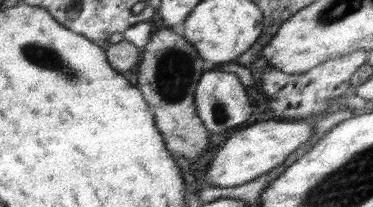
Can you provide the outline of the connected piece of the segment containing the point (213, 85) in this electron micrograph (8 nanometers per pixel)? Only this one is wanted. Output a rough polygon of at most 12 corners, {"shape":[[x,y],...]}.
{"shape":[[209,66],[195,90],[198,115],[222,138],[252,116],[235,73]]}

